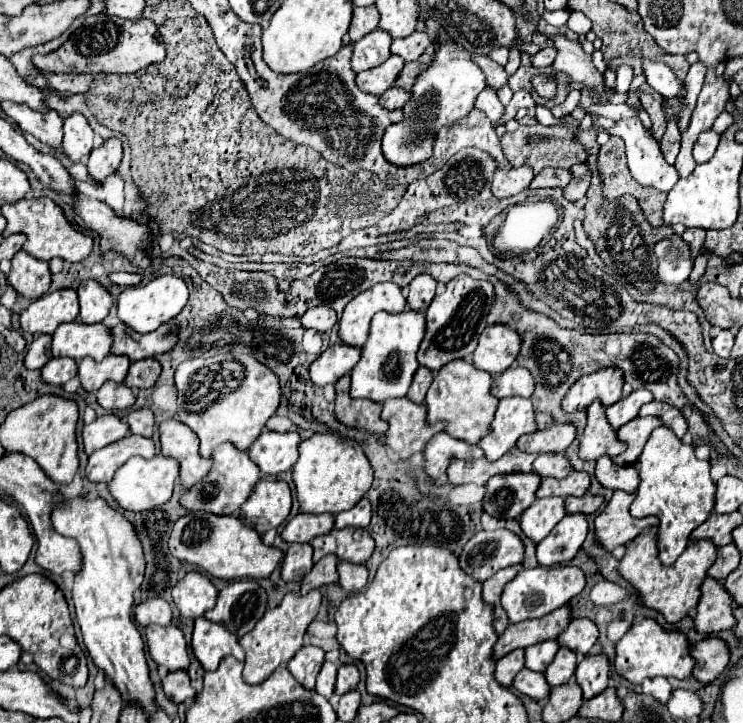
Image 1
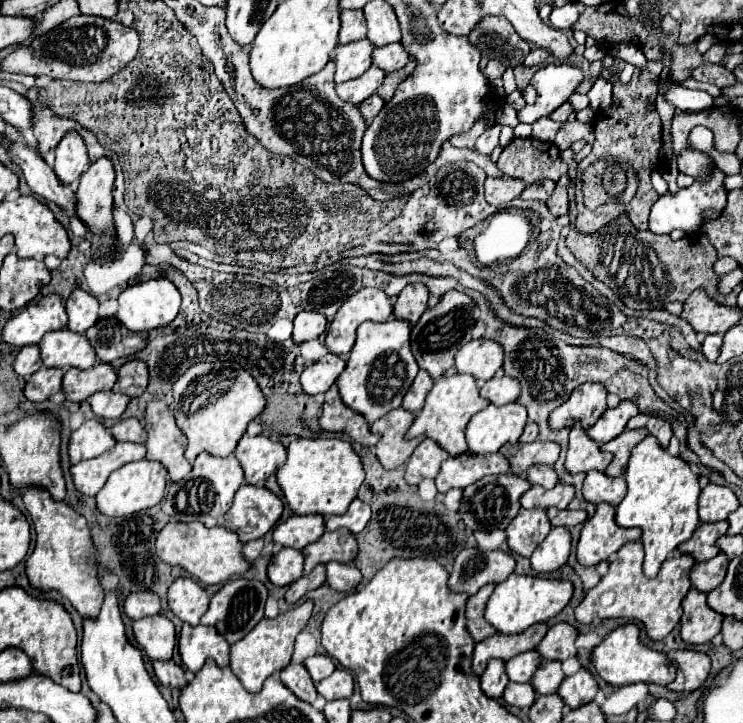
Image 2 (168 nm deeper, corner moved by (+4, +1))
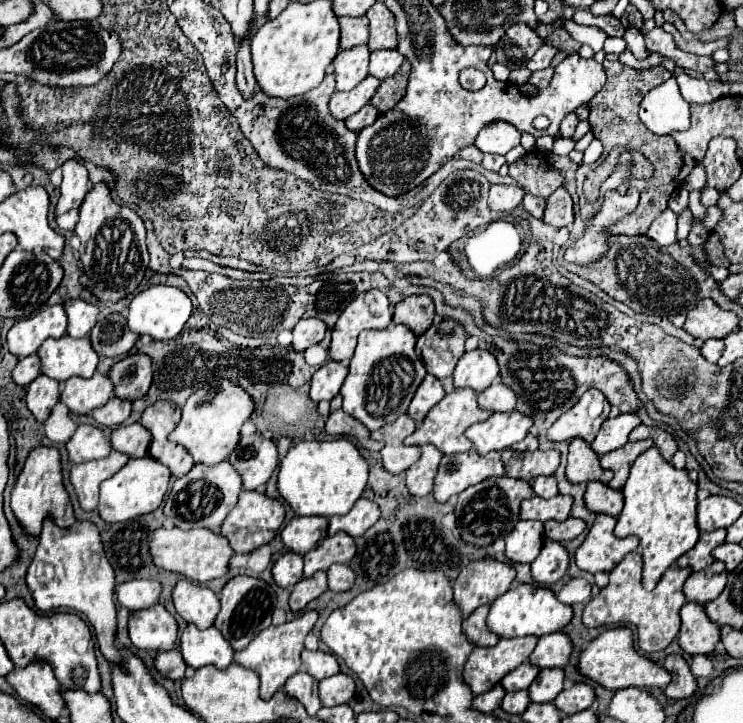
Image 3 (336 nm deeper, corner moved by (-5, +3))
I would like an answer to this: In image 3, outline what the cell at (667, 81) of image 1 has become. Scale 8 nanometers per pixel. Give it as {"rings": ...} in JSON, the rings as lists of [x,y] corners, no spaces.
{"rings":[[[608,36],[606,42],[604,42],[604,52],[606,54],[610,54],[610,52],[620,54],[620,52],[624,52],[624,48],[626,48],[626,40],[624,38],[612,38],[612,36]]]}

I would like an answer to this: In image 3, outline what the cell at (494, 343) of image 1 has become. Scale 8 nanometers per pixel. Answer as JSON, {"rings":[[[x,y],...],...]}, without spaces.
{"rings":[[[472,350],[466,352],[456,368],[454,368],[454,388],[472,388],[476,394],[486,390],[492,380],[496,380],[500,368],[496,366],[496,358],[492,358],[486,350]]]}

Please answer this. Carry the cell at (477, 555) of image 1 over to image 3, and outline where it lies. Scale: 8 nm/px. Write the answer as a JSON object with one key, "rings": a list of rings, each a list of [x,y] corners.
{"rings":[[[476,560],[464,566],[454,582],[454,602],[468,618],[478,606],[492,604],[514,582],[514,568],[498,560]]]}

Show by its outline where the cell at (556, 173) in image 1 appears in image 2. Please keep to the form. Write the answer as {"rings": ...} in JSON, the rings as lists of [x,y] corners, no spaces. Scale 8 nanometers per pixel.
{"rings":[[[539,180],[539,182],[535,182],[533,186],[529,184],[529,186],[523,190],[521,198],[523,198],[523,200],[543,200],[543,202],[547,202],[553,190],[555,190],[555,182],[553,182],[553,180]]]}

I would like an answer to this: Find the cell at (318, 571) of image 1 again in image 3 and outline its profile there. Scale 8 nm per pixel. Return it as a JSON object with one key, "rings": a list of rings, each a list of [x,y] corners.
{"rings":[[[316,572],[312,578],[302,578],[294,588],[292,588],[292,594],[290,594],[290,610],[292,612],[300,612],[306,608],[308,602],[316,600],[322,592],[326,592],[328,584],[326,584],[326,574],[324,572]]]}

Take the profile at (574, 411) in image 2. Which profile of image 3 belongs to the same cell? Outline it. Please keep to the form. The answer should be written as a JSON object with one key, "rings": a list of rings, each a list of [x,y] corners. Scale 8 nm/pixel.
{"rings":[[[588,390],[568,412],[564,412],[548,430],[550,442],[582,438],[592,444],[602,422],[608,418],[610,406],[600,390]]]}

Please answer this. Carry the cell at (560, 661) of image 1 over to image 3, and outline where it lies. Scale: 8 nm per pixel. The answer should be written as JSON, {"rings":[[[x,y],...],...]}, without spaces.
{"rings":[[[562,668],[540,670],[532,686],[528,688],[528,696],[532,702],[538,702],[538,704],[552,702],[562,692],[562,682],[564,682]]]}

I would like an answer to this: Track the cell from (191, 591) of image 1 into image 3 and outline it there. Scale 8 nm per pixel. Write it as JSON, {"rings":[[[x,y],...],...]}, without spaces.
{"rings":[[[180,580],[172,590],[172,602],[176,612],[186,620],[196,624],[200,630],[210,628],[220,612],[218,596],[190,580]]]}

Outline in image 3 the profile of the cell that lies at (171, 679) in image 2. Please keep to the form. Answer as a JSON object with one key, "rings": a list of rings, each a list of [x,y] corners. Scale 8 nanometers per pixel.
{"rings":[[[172,648],[172,650],[166,650],[166,652],[156,652],[156,658],[154,658],[154,668],[170,678],[170,680],[180,680],[184,678],[184,670],[186,670],[186,664],[182,660],[182,654],[178,648]]]}

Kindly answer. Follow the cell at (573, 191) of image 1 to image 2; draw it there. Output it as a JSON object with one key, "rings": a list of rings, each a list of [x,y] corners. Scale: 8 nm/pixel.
{"rings":[[[563,174],[557,180],[557,188],[555,188],[553,196],[547,200],[551,214],[563,216],[569,212],[569,186],[571,186],[571,178],[569,178],[569,174]]]}

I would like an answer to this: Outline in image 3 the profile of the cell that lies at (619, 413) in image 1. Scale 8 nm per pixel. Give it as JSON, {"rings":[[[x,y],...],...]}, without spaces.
{"rings":[[[620,414],[616,418],[608,418],[596,440],[592,442],[592,450],[602,456],[602,454],[608,454],[612,450],[618,450],[620,446],[624,446],[628,442],[628,436],[630,432],[640,424],[640,418],[636,414]]]}

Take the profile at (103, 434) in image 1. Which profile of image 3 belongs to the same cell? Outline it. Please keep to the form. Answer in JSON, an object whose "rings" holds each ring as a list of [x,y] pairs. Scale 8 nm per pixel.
{"rings":[[[78,426],[72,438],[66,442],[66,450],[68,450],[68,460],[72,464],[80,464],[108,456],[112,452],[112,446],[98,428]]]}

